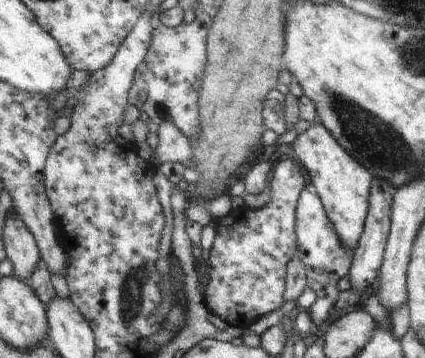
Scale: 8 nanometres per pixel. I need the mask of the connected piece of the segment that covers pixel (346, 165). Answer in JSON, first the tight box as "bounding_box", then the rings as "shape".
{"bounding_box":[291,122,371,251],"shape":[[[319,122],[304,124],[291,143],[294,155],[303,164],[311,178],[316,195],[323,200],[323,210],[333,225],[340,243],[352,251],[362,233],[368,205],[371,173],[365,170],[343,147],[330,135]]]}

